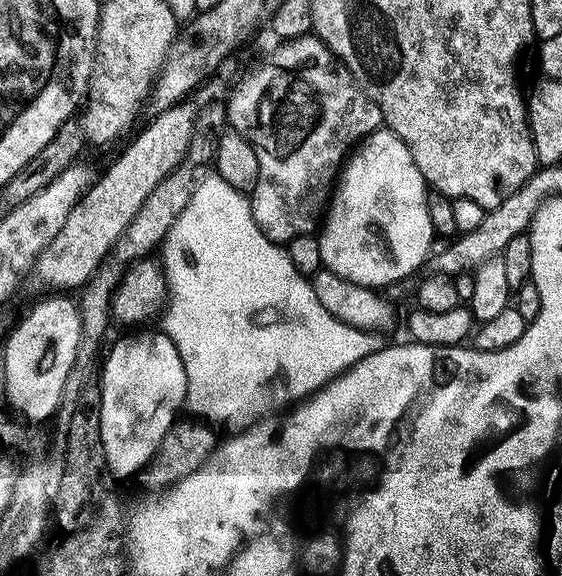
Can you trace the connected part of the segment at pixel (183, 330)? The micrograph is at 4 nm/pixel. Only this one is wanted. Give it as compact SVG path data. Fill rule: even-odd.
M211 174L209 178L199 186L198 193L194 199L187 205L186 211L178 217L178 221L173 225L167 239L162 244L162 266L164 276L168 278L168 301L166 310L163 312L164 319L163 334L168 335L174 341L178 353L182 353L182 361L186 365L186 377L188 378L188 397L186 400L187 410L193 411L197 420L203 421L209 425L216 423L228 423L232 433L244 433L251 428L259 427L261 423L295 408L297 405L309 400L327 385L333 383L340 375L344 375L354 365L366 361L376 351L381 350L381 336L371 331L354 329L326 313L325 307L318 301L313 284L309 276L304 276L296 268L296 263L287 255L285 248L281 244L270 241L262 229L258 229L258 221L254 221L252 204L249 196L238 193L222 181L218 174Z

